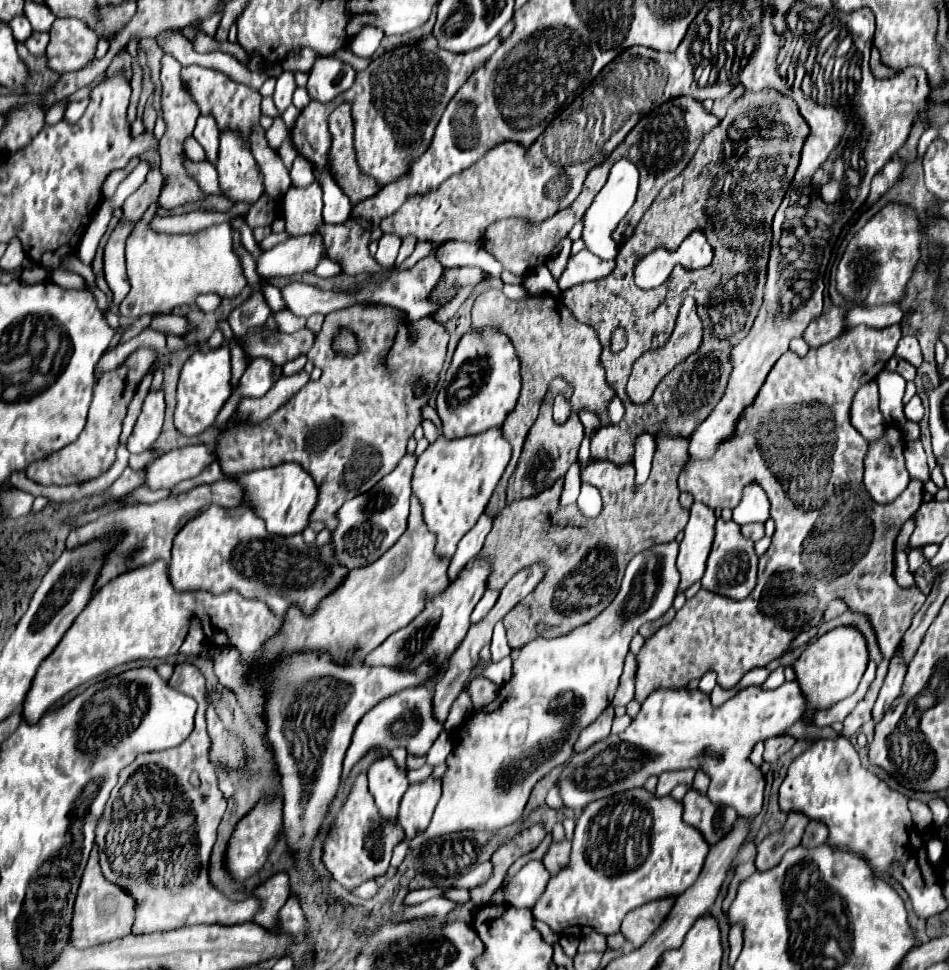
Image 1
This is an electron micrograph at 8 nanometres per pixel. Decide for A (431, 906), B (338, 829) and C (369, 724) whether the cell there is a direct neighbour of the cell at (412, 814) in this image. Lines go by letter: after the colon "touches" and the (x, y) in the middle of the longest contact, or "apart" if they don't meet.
A: apart
B: touches (402, 829)
C: apart

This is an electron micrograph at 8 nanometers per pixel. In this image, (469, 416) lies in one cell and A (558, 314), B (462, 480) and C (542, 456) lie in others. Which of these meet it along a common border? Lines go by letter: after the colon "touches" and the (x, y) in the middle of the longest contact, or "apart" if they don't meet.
A: touches (517, 356)
B: touches (470, 434)
C: apart

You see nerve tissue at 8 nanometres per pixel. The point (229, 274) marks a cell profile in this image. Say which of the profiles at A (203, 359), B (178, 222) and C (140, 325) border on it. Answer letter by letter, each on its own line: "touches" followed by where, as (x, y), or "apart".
A: apart
B: touches (183, 233)
C: touches (140, 316)

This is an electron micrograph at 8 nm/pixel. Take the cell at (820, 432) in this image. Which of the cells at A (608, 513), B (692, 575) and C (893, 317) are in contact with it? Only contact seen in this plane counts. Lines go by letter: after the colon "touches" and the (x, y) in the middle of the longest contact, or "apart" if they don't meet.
A: touches (679, 475)
B: touches (704, 504)
C: touches (875, 328)

